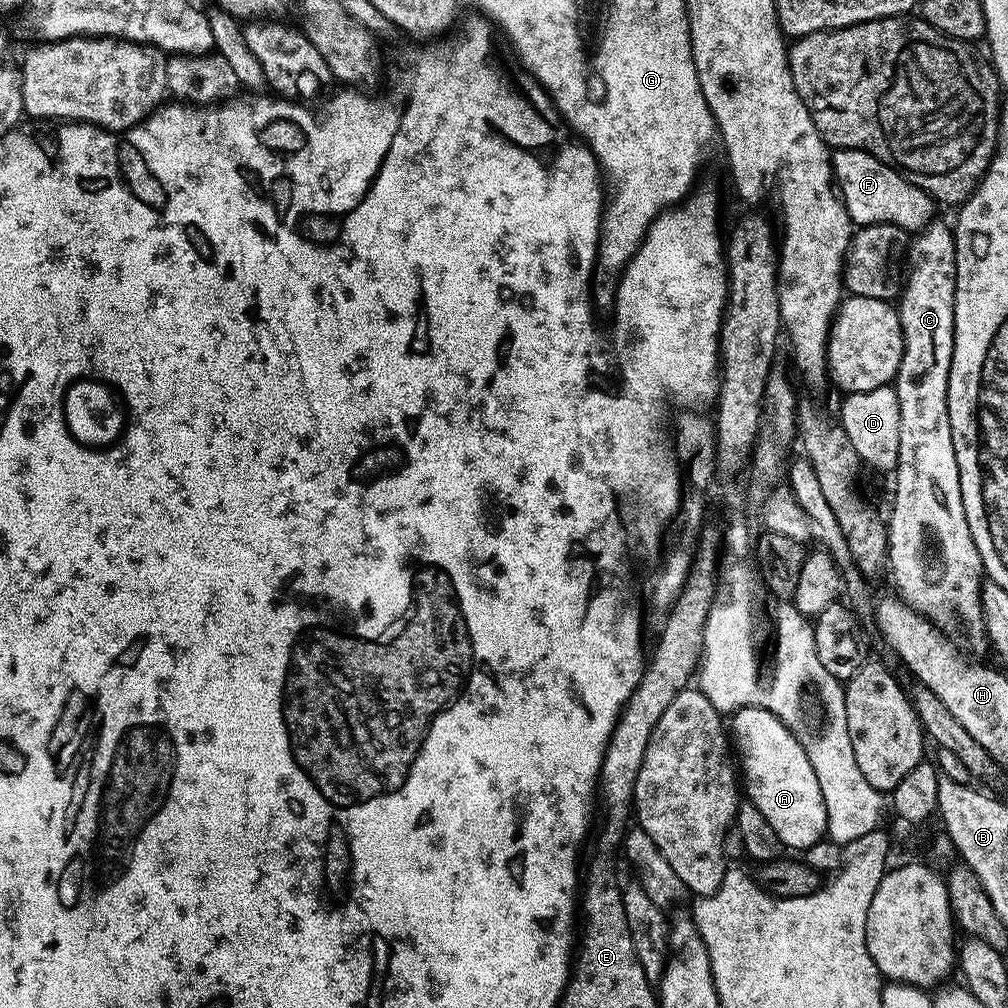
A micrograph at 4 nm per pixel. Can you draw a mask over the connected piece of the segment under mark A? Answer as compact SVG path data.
M745 706L730 716L730 740L738 757L746 799L762 810L785 849L805 850L827 833L826 806L808 749L792 732L769 708Z

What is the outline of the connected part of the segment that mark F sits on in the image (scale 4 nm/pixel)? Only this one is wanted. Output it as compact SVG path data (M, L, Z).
M838 148L831 157L832 179L853 225L893 224L904 229L905 233L915 234L932 223L932 197L886 162L874 158L874 154L863 152L860 148Z

